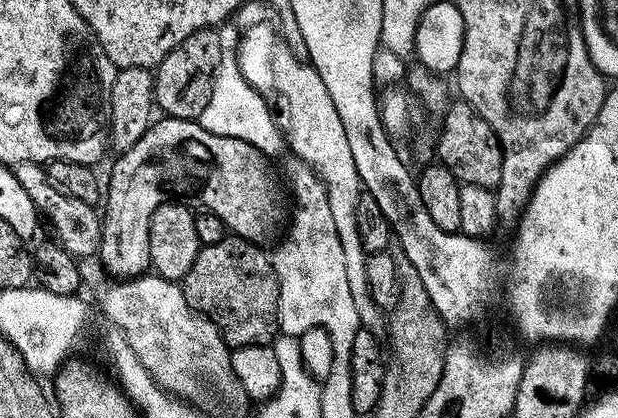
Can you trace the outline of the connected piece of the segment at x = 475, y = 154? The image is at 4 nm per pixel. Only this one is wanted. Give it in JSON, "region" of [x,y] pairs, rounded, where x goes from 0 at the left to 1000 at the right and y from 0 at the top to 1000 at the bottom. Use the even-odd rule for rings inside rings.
{"region":[[[739,239],[722,261],[710,301],[714,323],[706,323],[704,330],[704,368],[715,395],[731,407],[739,433],[793,450],[811,438],[811,347],[801,316],[794,316],[794,297],[788,297],[788,287],[777,282],[754,244]]]}

